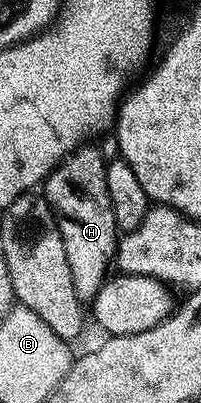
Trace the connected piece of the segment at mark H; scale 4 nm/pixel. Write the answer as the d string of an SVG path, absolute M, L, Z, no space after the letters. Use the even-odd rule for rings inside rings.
M85 143L79 149L75 149L69 157L63 157L52 170L50 176L42 182L42 195L48 200L53 213L56 214L56 222L62 235L62 243L66 247L66 259L70 263L70 276L74 278L74 291L81 302L91 302L96 292L104 286L109 276L110 266L116 256L118 244L118 230L114 219L114 207L110 203L110 190L106 188L106 167L108 161L98 150L95 144Z

